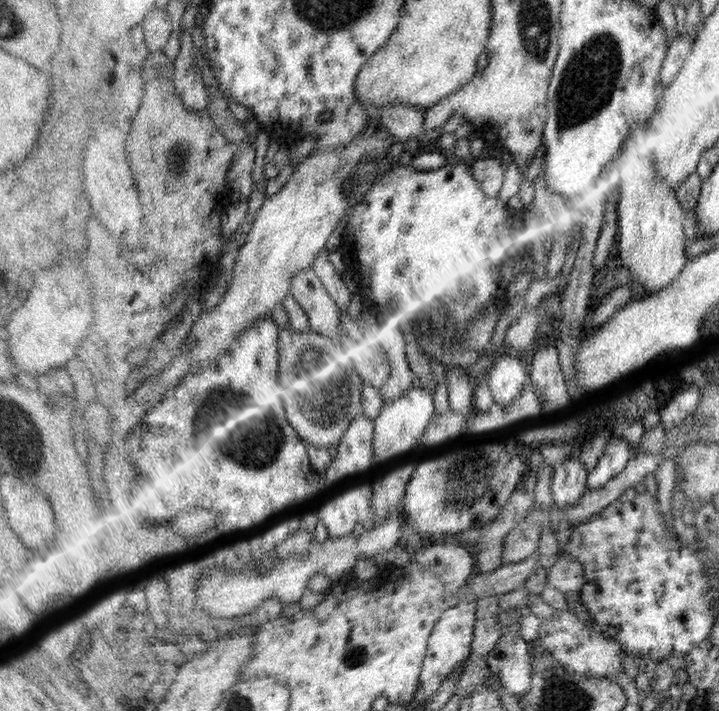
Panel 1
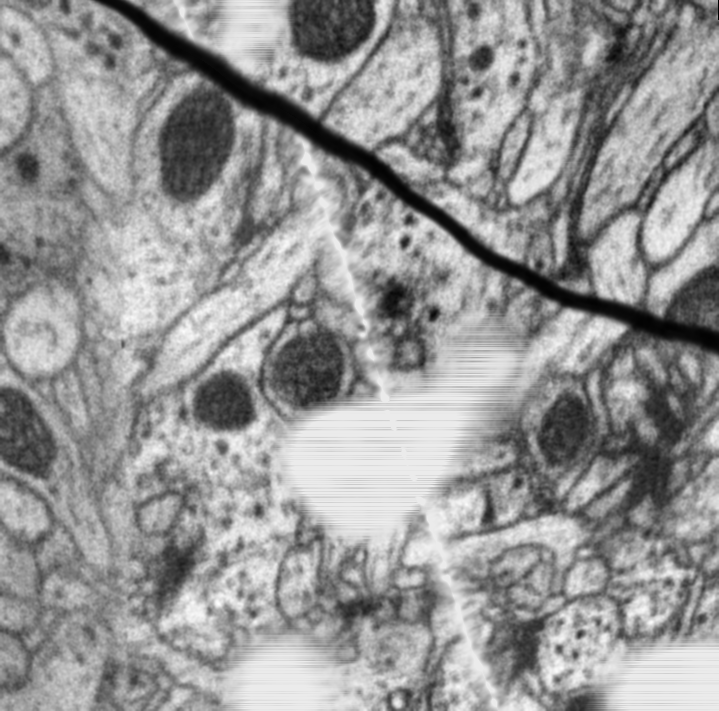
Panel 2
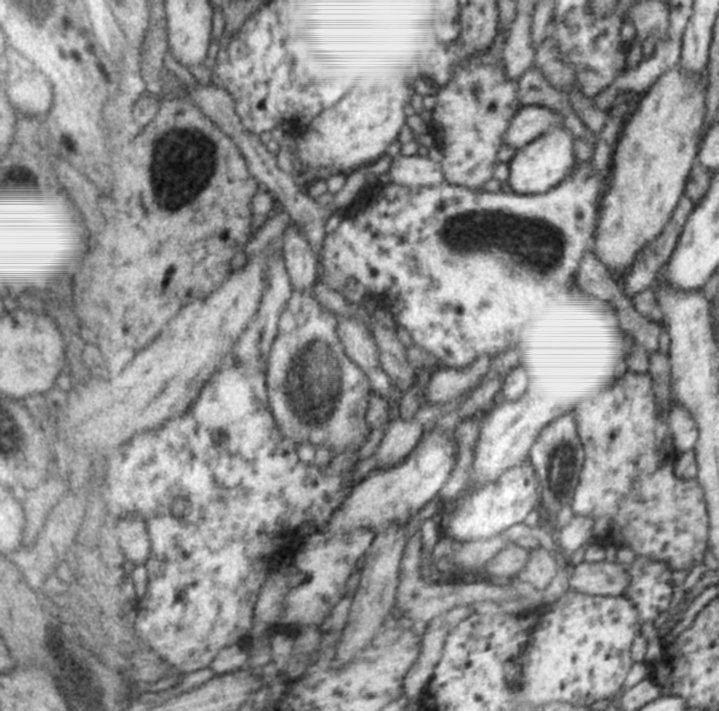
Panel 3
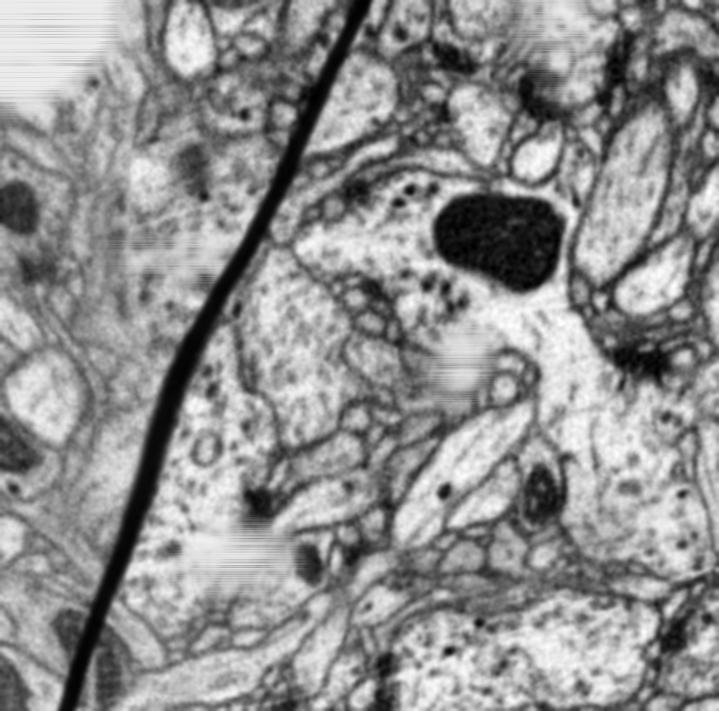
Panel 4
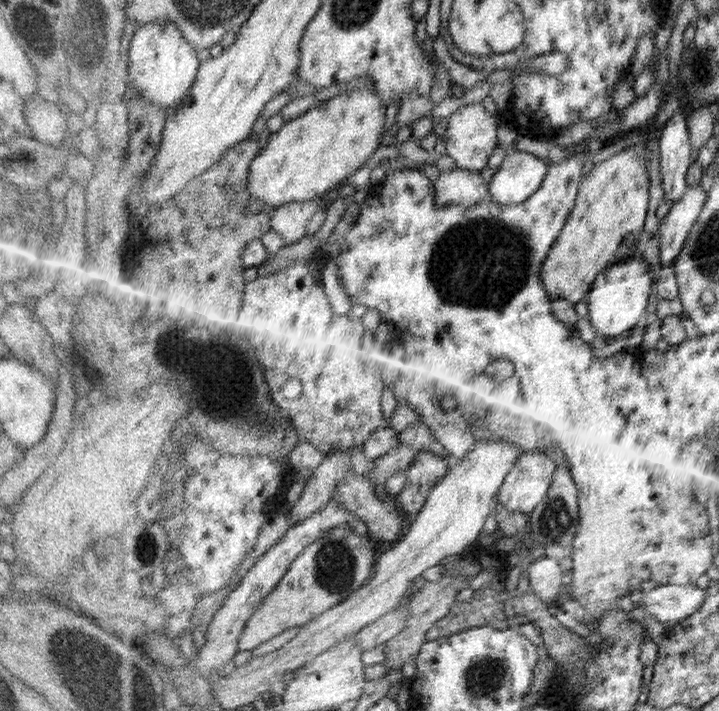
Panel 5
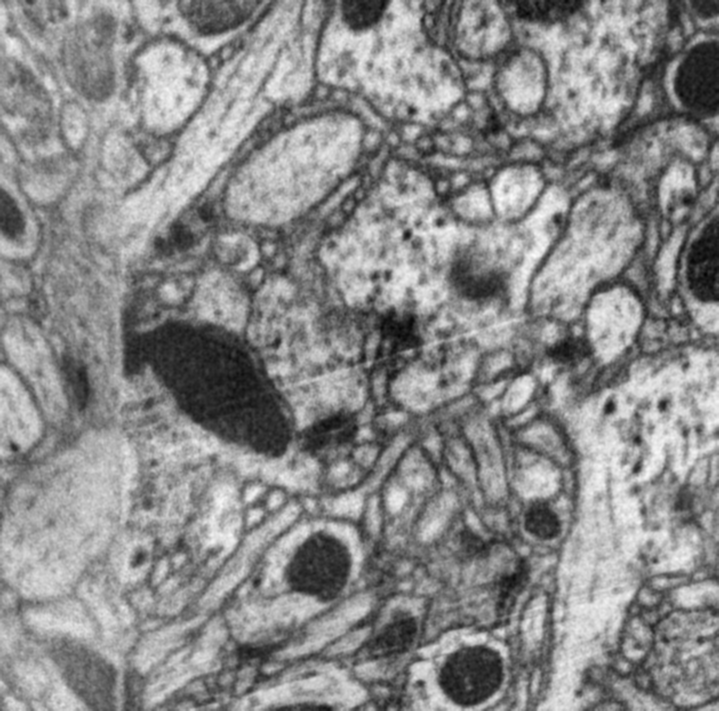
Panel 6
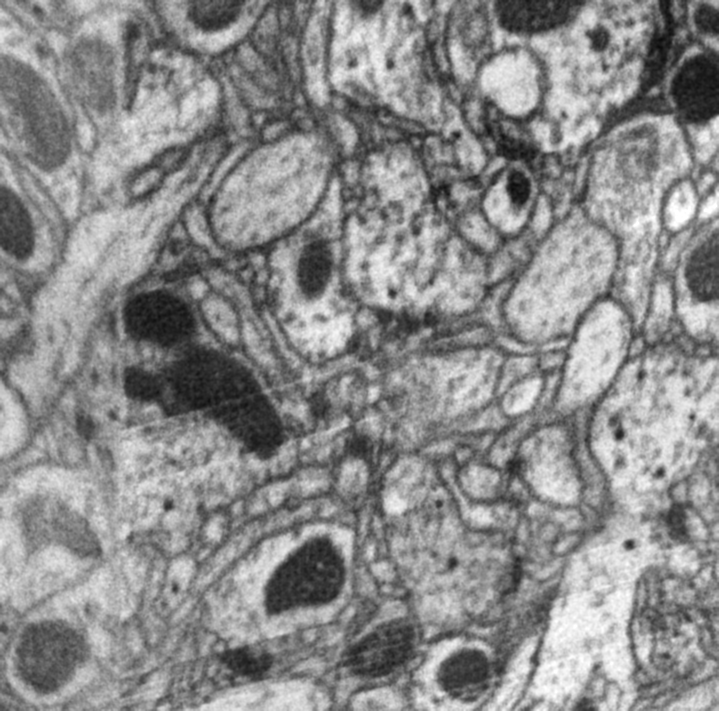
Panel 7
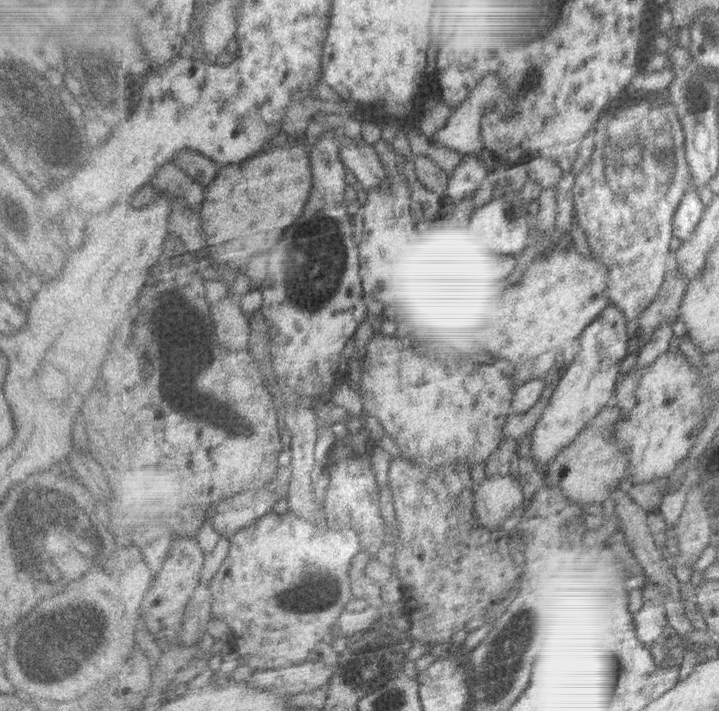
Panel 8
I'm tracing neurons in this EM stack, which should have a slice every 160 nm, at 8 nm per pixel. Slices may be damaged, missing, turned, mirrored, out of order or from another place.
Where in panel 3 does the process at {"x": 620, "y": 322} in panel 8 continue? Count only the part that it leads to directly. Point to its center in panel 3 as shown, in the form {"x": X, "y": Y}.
{"x": 708, "y": 242}

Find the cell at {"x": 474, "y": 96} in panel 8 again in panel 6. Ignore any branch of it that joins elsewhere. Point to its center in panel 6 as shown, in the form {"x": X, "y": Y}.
{"x": 521, "y": 82}

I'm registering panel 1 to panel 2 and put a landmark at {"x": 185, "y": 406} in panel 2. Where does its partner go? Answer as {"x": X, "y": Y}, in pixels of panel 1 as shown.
{"x": 190, "y": 435}

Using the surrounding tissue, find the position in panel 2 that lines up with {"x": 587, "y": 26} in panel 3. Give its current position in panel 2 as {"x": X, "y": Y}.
{"x": 591, "y": 23}

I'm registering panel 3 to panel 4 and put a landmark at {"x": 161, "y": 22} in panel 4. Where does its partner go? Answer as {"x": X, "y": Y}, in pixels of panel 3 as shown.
{"x": 159, "y": 30}

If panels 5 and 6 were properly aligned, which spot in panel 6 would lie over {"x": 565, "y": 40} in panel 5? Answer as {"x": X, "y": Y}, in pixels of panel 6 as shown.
{"x": 572, "y": 42}

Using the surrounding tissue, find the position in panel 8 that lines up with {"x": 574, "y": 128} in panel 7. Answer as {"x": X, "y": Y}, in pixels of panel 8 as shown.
{"x": 574, "y": 130}

